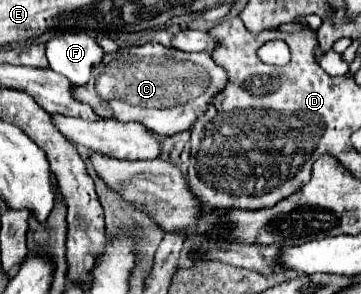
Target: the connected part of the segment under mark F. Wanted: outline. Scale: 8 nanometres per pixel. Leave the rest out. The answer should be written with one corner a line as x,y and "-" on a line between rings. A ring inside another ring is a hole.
85,30
55,34
45,44
45,52
49,68
69,78
75,86
87,84
91,68
99,64
105,54

